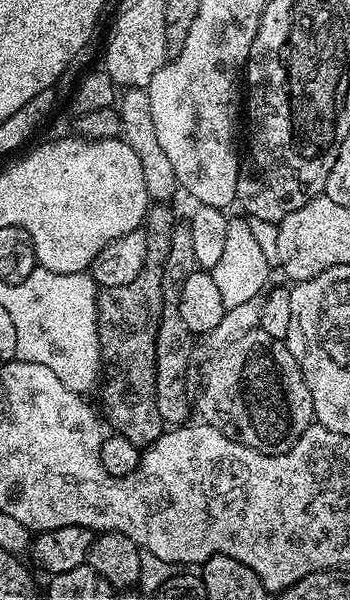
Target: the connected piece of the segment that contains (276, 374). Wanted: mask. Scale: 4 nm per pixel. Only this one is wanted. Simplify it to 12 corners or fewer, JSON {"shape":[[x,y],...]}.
{"shape":[[253,330],[217,351],[201,421],[265,454],[315,421],[285,341]]}

